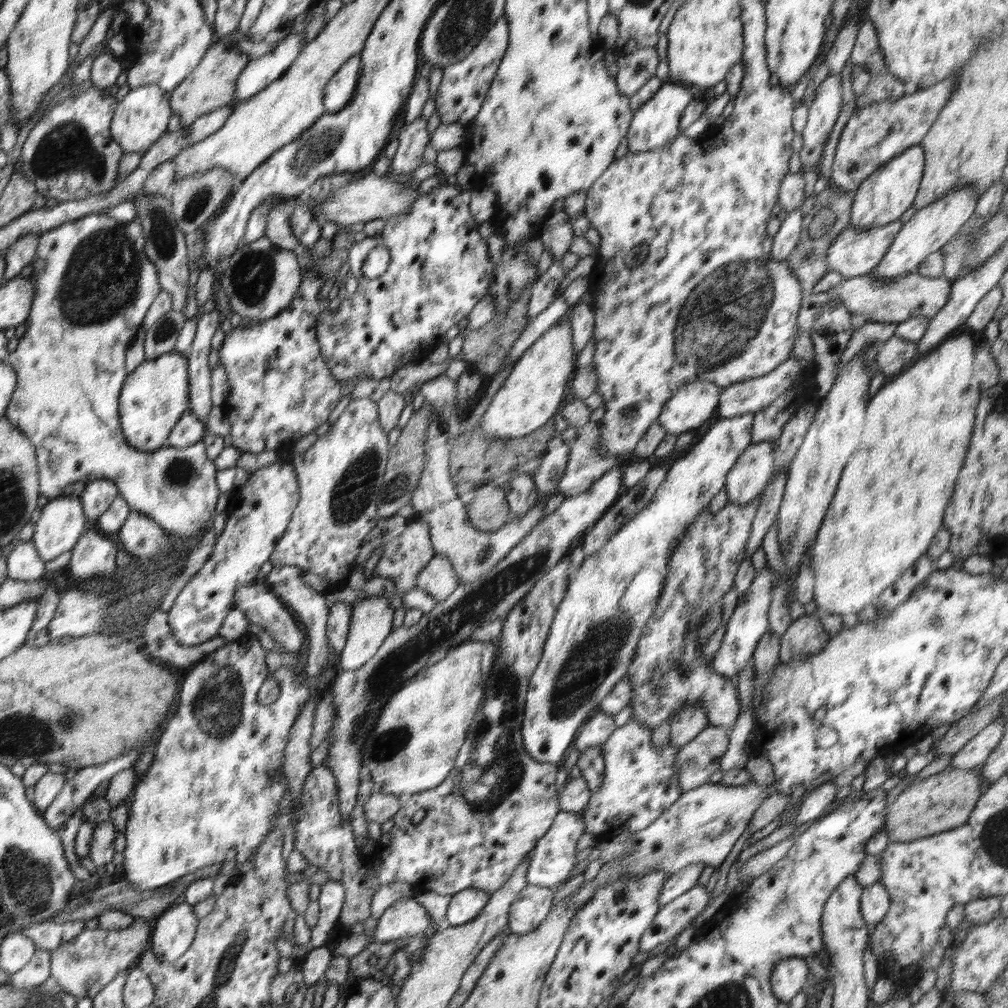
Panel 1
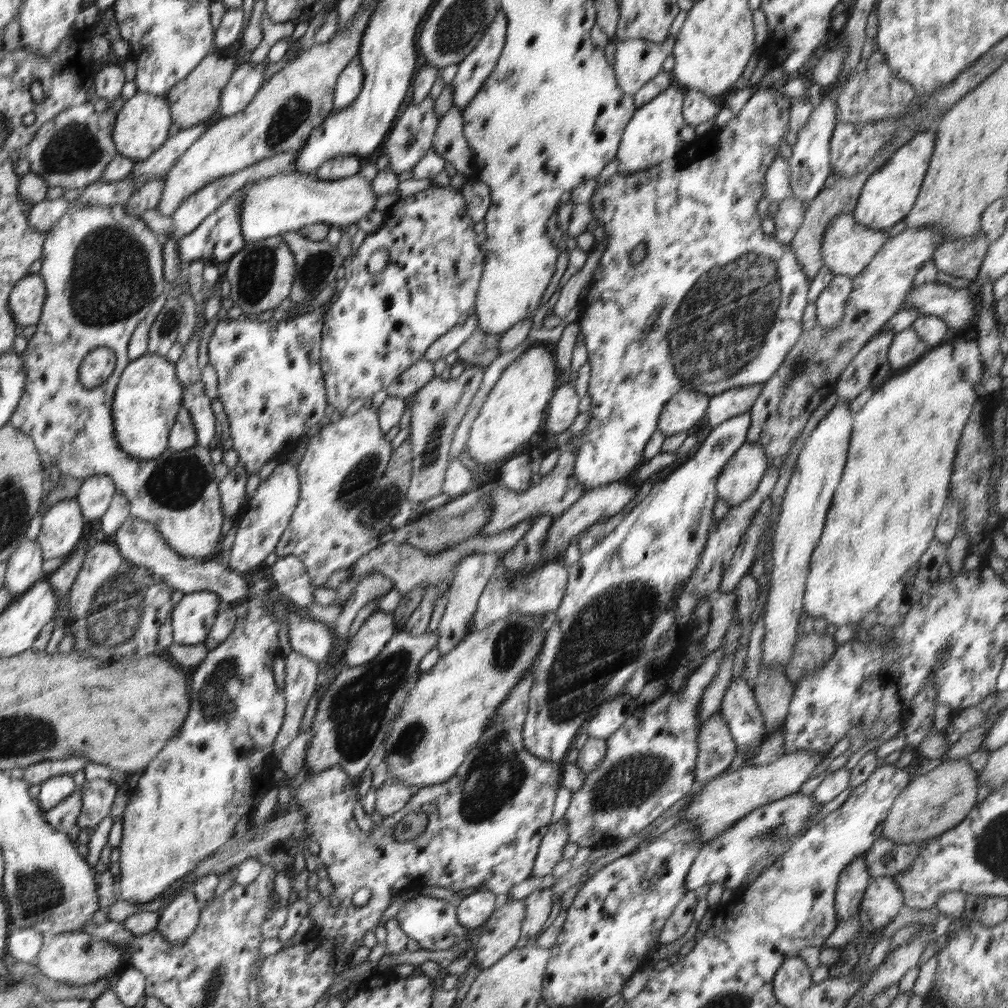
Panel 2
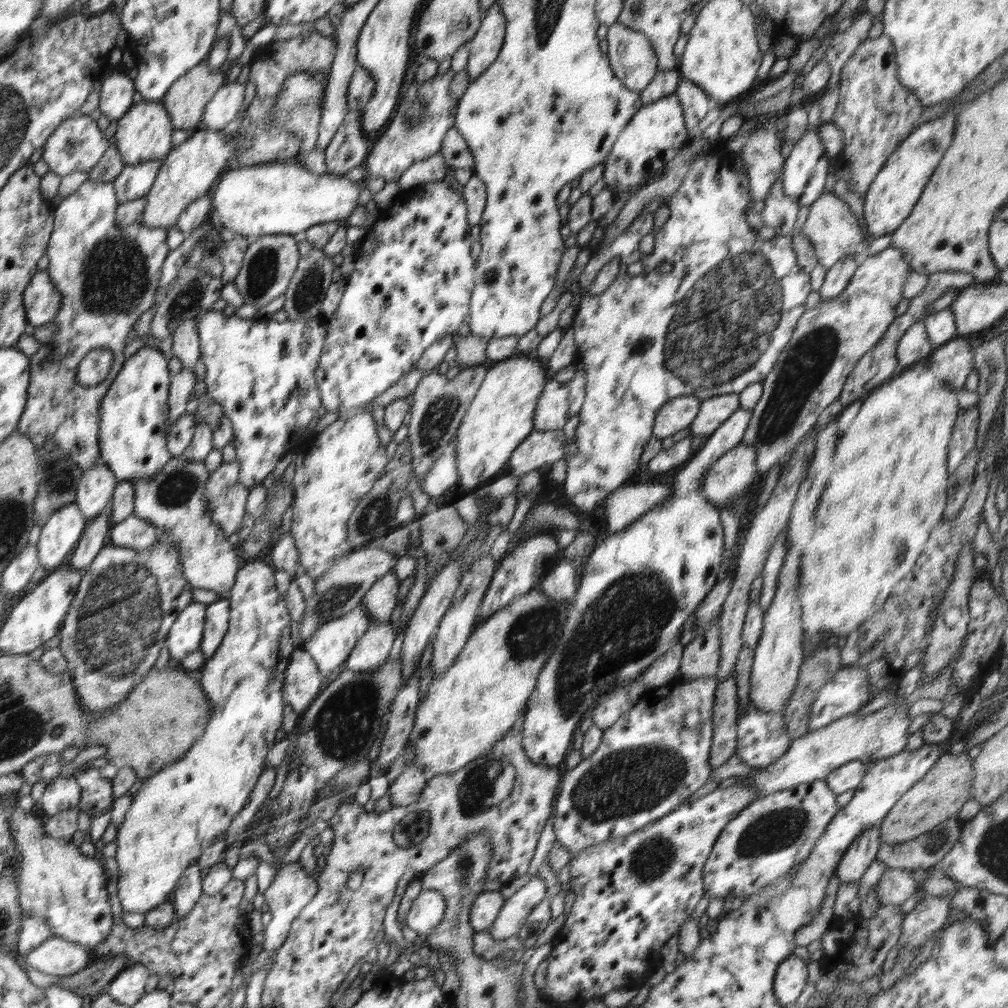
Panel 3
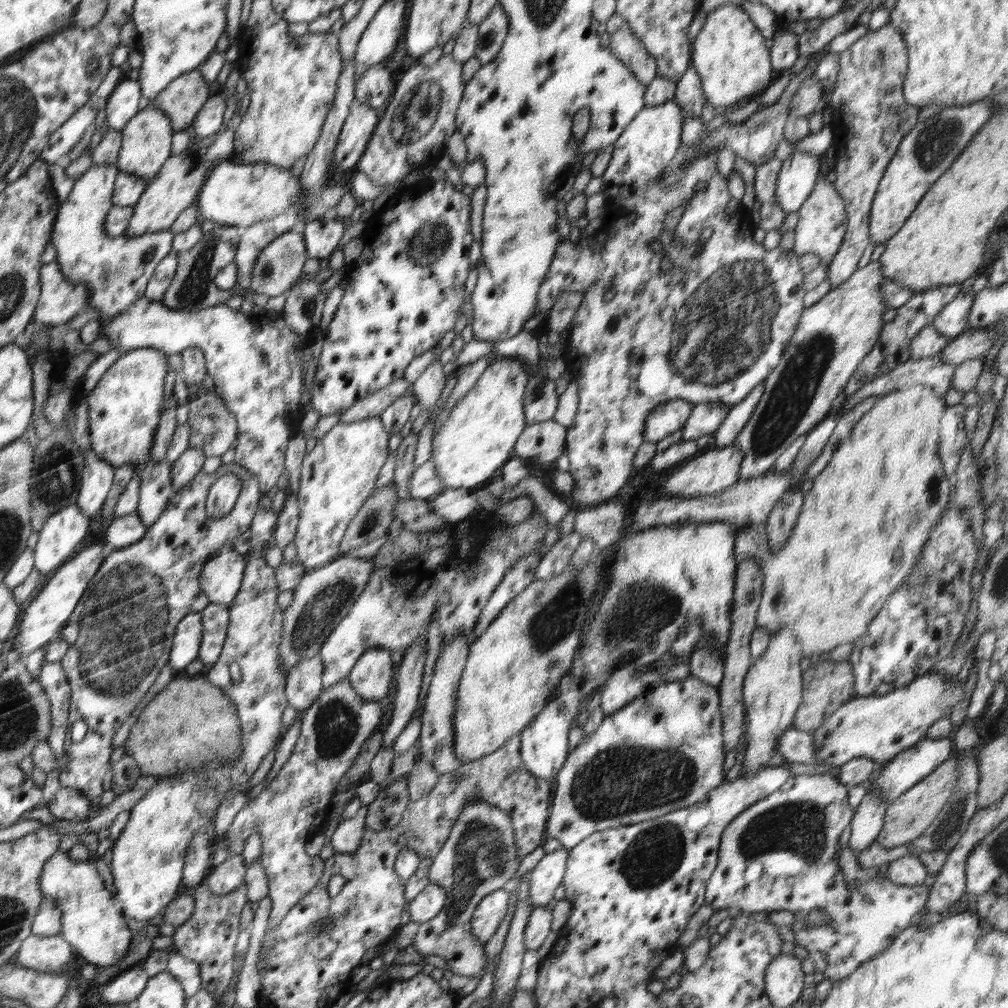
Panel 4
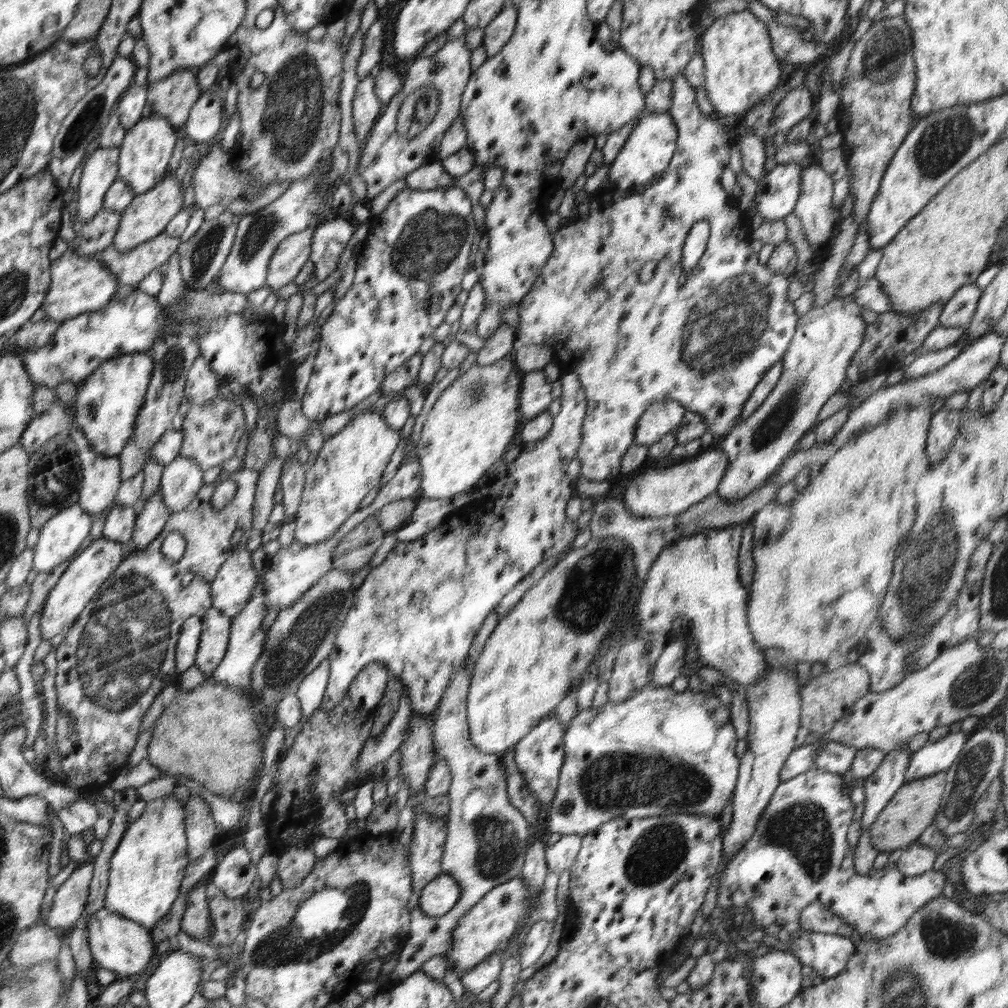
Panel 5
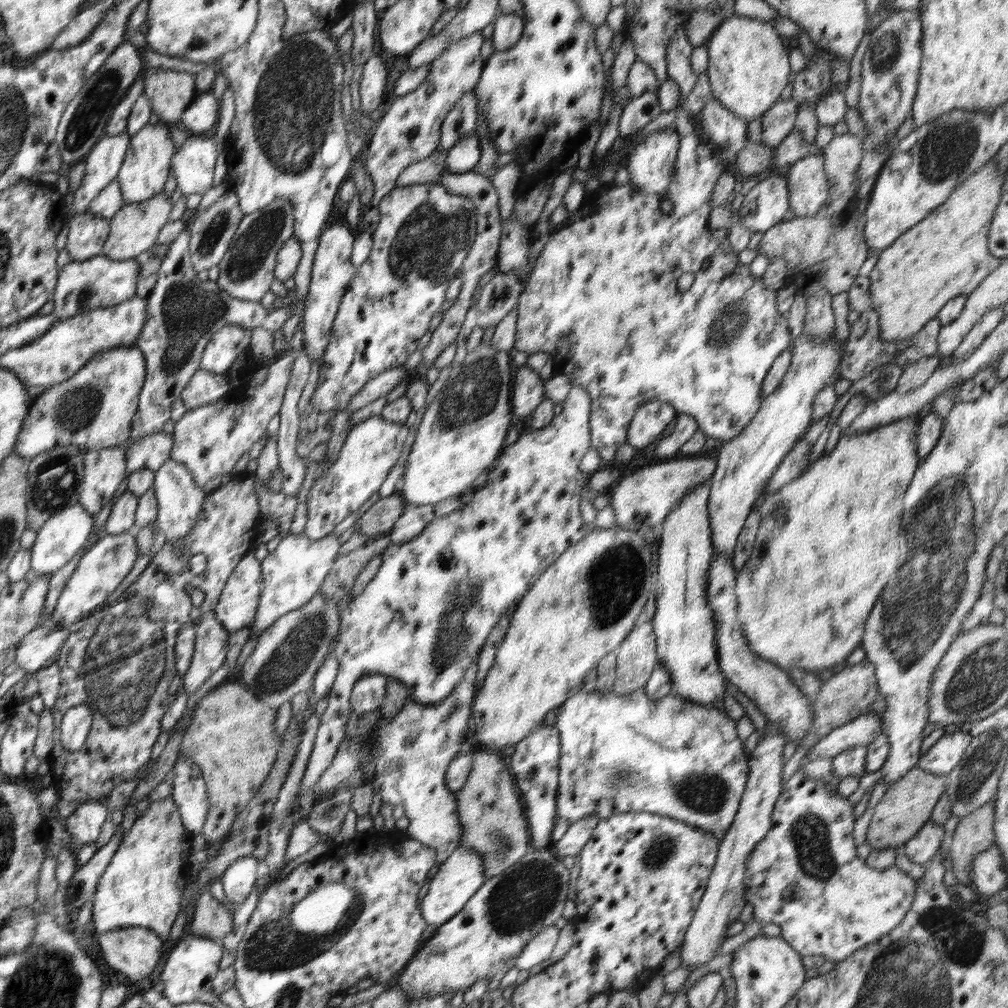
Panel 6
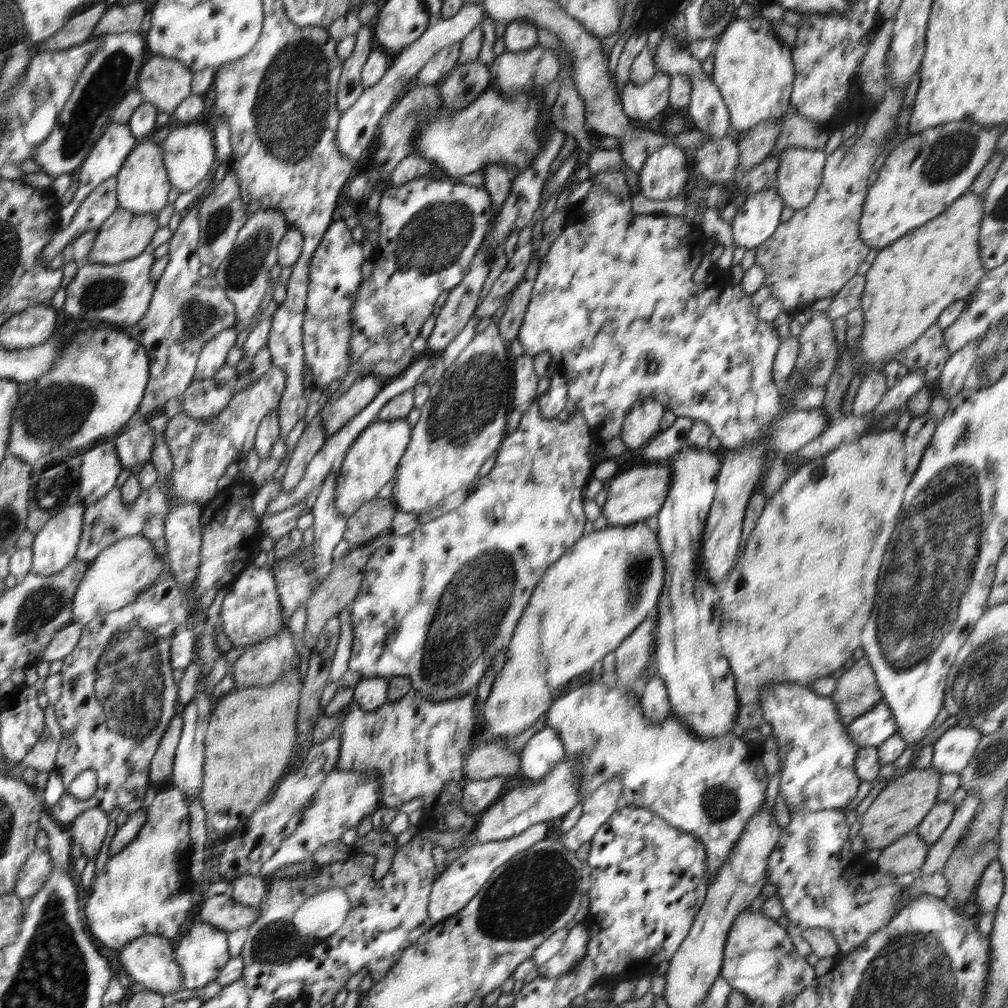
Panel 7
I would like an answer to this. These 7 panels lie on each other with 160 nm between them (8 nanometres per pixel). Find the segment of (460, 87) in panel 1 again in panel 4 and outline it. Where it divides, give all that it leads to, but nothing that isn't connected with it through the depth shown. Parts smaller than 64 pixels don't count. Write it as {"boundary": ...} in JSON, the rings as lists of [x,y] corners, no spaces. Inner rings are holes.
{"boundary":[[[496,4],[478,27],[475,57],[481,66],[484,66],[496,58],[509,29],[508,15],[502,5]]]}

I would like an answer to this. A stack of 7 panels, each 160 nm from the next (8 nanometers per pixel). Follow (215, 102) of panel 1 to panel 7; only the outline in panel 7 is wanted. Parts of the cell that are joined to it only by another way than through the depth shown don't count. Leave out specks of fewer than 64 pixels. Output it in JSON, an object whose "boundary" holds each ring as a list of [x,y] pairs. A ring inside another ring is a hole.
{"boundary":[[[157,54],[150,55],[144,64],[137,89],[159,113],[174,115],[180,102],[190,94],[190,82],[194,82],[192,71],[185,63]]]}

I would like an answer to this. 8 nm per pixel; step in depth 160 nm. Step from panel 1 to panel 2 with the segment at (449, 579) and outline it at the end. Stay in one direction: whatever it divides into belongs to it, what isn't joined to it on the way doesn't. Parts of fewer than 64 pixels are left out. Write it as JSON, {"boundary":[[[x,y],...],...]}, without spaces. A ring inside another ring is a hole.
{"boundary":[[[537,516],[527,518],[520,522],[520,524],[508,530],[497,532],[496,534],[474,535],[437,555],[429,555],[419,548],[408,545],[408,543],[385,542],[383,545],[380,545],[380,548],[373,548],[372,552],[368,552],[367,555],[364,555],[363,558],[355,564],[354,568],[350,568],[350,571],[352,571],[352,579],[336,589],[336,599],[334,599],[334,603],[332,604],[344,606],[350,593],[352,593],[352,590],[358,585],[358,580],[366,574],[372,574],[374,570],[377,570],[386,578],[390,578],[394,588],[402,595],[410,593],[417,587],[424,587],[424,590],[428,589],[428,587],[434,587],[434,585],[438,585],[441,581],[449,579],[452,569],[454,569],[458,562],[466,557],[467,554],[473,552],[491,553],[510,550],[520,540],[520,537],[533,525],[536,518]]]}

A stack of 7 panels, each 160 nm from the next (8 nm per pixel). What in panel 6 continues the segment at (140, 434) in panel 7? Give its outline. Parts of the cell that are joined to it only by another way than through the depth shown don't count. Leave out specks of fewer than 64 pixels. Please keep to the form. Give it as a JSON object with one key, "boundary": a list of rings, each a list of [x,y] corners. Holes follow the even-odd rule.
{"boundary":[[[165,432],[151,434],[124,447],[128,474],[144,469],[158,470],[171,458],[172,437],[170,433]]]}

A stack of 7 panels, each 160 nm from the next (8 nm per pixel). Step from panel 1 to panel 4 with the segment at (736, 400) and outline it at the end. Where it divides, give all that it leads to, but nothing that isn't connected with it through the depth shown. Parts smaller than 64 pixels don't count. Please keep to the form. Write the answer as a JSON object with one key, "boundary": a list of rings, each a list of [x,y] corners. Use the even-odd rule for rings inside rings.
{"boundary":[[[720,403],[693,405],[691,415],[682,428],[682,441],[696,441],[704,434],[713,434],[727,414],[727,408]]]}

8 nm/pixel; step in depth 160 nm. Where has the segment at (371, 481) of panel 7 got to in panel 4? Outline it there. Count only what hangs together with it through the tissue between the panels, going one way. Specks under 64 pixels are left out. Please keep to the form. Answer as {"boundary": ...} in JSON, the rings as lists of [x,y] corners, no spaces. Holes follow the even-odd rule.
{"boundary":[[[366,418],[349,423],[339,420],[336,426],[333,426],[322,438],[317,439],[314,450],[304,456],[297,496],[299,521],[293,541],[298,552],[297,560],[308,570],[323,567],[344,555],[340,548],[343,535],[346,534],[351,520],[355,518],[370,496],[374,482],[378,478],[378,472],[388,458],[388,438],[390,438],[390,434],[380,418]]]}

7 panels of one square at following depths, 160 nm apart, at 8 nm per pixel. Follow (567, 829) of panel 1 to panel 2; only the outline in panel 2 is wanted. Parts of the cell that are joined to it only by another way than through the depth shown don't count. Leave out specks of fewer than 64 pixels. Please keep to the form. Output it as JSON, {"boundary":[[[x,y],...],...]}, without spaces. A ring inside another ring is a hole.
{"boundary":[[[560,818],[560,822],[549,827],[545,836],[542,837],[531,876],[544,878],[552,873],[556,863],[563,860],[562,852],[569,839],[566,833],[568,830],[564,828],[564,818]]]}

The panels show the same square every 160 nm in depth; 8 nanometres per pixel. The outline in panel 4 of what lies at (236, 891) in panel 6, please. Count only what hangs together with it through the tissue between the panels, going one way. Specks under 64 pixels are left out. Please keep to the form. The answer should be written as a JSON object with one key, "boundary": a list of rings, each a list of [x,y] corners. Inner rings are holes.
{"boundary":[[[240,850],[237,855],[229,856],[219,866],[211,867],[206,876],[206,883],[210,892],[221,895],[232,892],[232,889],[235,889],[237,885],[244,881],[247,869]]]}

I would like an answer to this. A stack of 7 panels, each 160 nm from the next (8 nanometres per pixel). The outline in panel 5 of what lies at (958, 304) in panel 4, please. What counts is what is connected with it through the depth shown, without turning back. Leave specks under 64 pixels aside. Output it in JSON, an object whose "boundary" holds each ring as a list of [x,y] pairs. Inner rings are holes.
{"boundary":[[[976,283],[965,284],[958,289],[952,298],[943,306],[939,317],[939,326],[945,328],[970,327],[970,321],[978,307],[983,290]]]}

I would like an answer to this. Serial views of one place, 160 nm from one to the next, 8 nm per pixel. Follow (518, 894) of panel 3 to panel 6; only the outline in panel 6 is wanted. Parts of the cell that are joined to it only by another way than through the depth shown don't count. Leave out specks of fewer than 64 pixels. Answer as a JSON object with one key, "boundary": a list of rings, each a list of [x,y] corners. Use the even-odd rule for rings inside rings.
{"boundary":[[[590,815],[570,825],[562,838],[551,844],[556,848],[556,857],[563,860],[567,856],[574,857],[578,855],[584,849],[588,840],[590,840],[594,828],[600,822],[596,815]]]}

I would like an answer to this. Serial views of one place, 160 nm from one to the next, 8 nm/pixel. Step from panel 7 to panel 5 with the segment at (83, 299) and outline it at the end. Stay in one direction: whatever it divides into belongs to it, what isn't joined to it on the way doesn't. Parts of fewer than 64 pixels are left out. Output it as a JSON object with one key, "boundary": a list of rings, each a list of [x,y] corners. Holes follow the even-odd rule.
{"boundary":[[[64,209],[64,228],[60,228],[60,237],[68,244],[67,250],[52,263],[50,273],[52,282],[48,286],[46,300],[43,300],[41,309],[46,313],[46,318],[54,320],[56,323],[64,323],[66,320],[75,319],[76,316],[83,315],[89,311],[98,311],[105,304],[109,304],[114,297],[114,293],[119,286],[118,277],[115,273],[110,273],[103,261],[91,256],[76,256],[74,252],[74,238],[76,230],[70,219],[70,212]]]}

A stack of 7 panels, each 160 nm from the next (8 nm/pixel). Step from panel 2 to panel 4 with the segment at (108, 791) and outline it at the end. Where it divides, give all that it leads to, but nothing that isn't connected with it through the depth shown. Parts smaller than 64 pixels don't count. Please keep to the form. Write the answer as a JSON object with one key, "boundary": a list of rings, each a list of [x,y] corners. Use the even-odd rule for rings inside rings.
{"boundary":[[[234,461],[222,464],[212,474],[200,471],[187,487],[174,493],[160,520],[154,523],[138,542],[108,553],[104,564],[92,578],[91,586],[79,600],[70,622],[61,633],[61,637],[69,644],[60,661],[72,690],[72,706],[69,707],[67,721],[70,727],[76,720],[83,720],[88,726],[81,742],[73,742],[70,733],[65,740],[63,747],[64,752],[68,753],[68,764],[59,772],[61,786],[80,789],[88,801],[93,801],[105,792],[102,790],[102,778],[110,770],[108,760],[112,754],[112,735],[120,728],[120,722],[128,718],[130,712],[144,700],[144,696],[148,696],[148,692],[156,688],[156,680],[160,680],[160,670],[169,662],[172,639],[178,622],[188,614],[202,612],[210,603],[208,595],[200,592],[202,589],[199,586],[199,574],[202,567],[215,550],[241,536],[248,529],[259,507],[261,496],[258,479]],[[232,475],[240,477],[243,482],[238,500],[226,516],[212,519],[205,511],[209,488],[217,478]]]}

